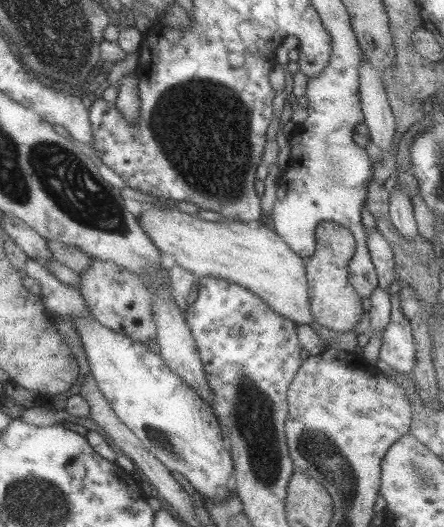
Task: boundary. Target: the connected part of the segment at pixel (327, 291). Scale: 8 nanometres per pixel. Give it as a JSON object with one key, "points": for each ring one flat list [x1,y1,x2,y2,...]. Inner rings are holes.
{"points":[[319,222,315,228,315,251,311,257,303,259,308,283,310,312,312,312,313,320,319,326,341,334,353,329,364,313,361,308,362,298,354,292,353,286,349,285,346,278,346,267,356,250,356,243,349,230,335,222]]}

